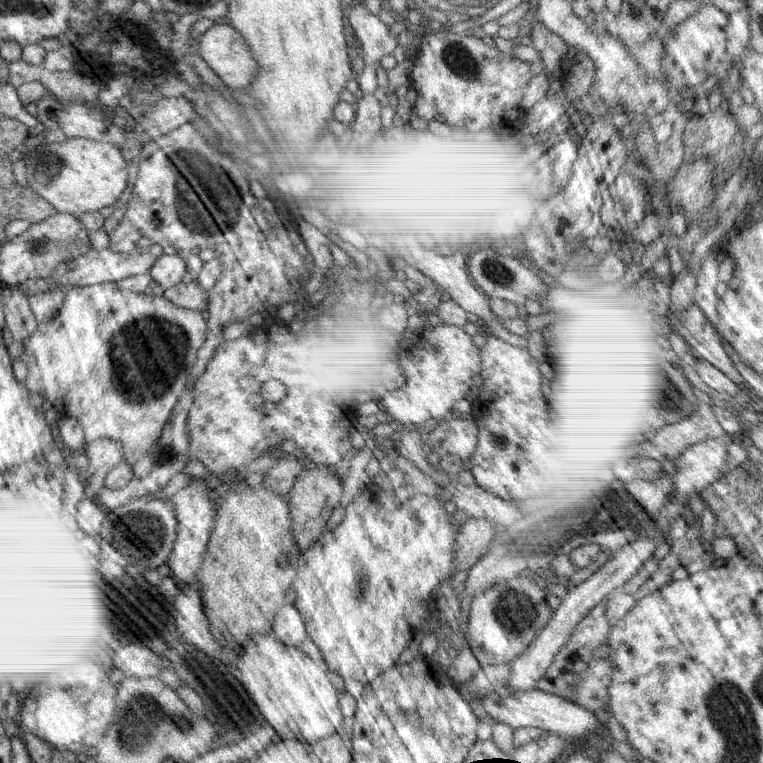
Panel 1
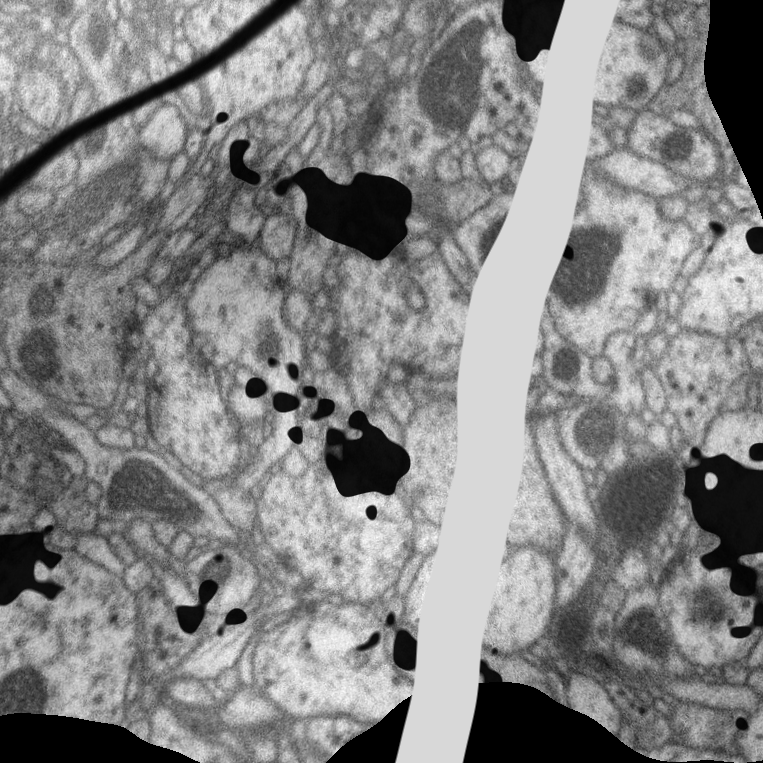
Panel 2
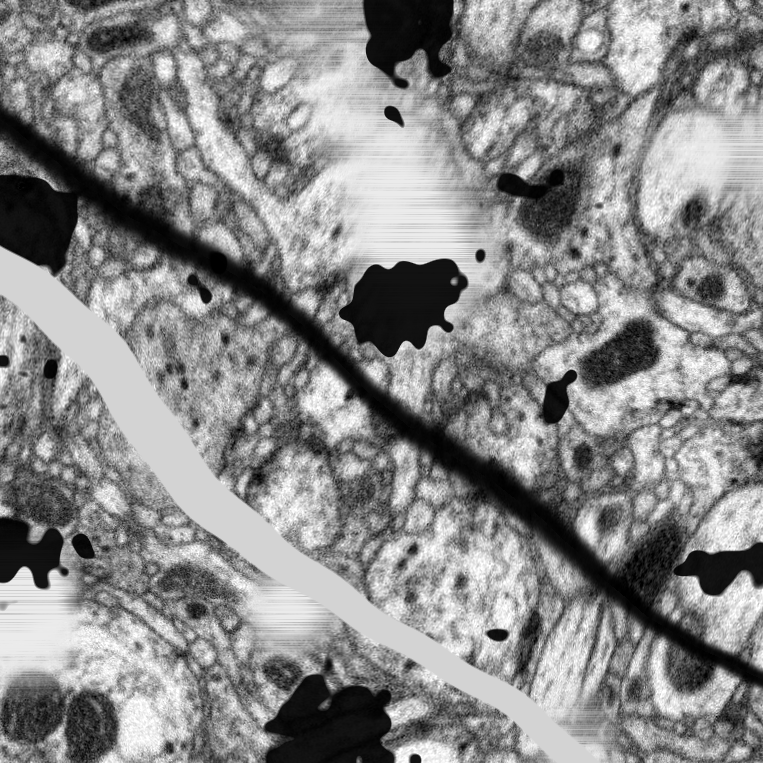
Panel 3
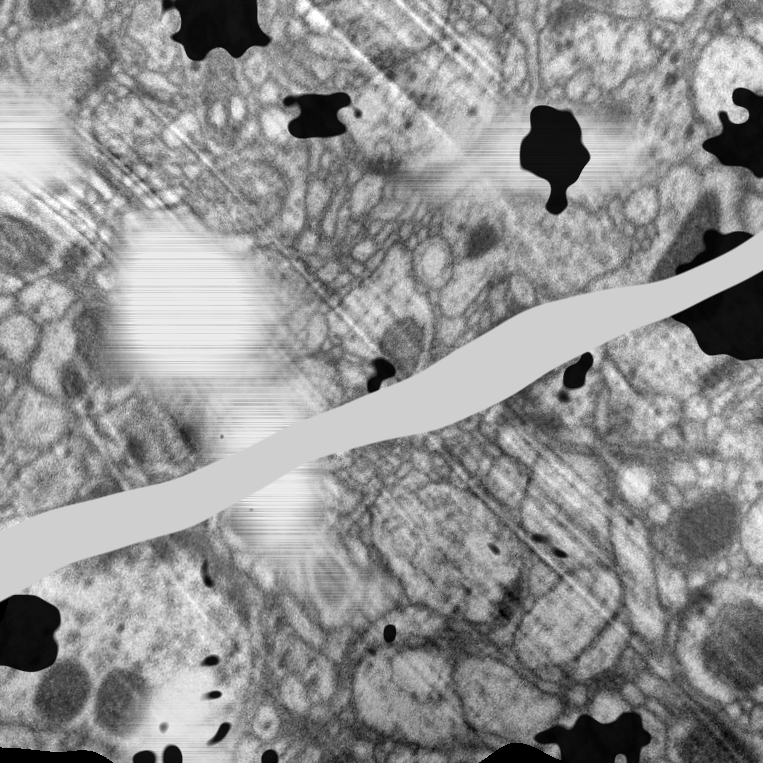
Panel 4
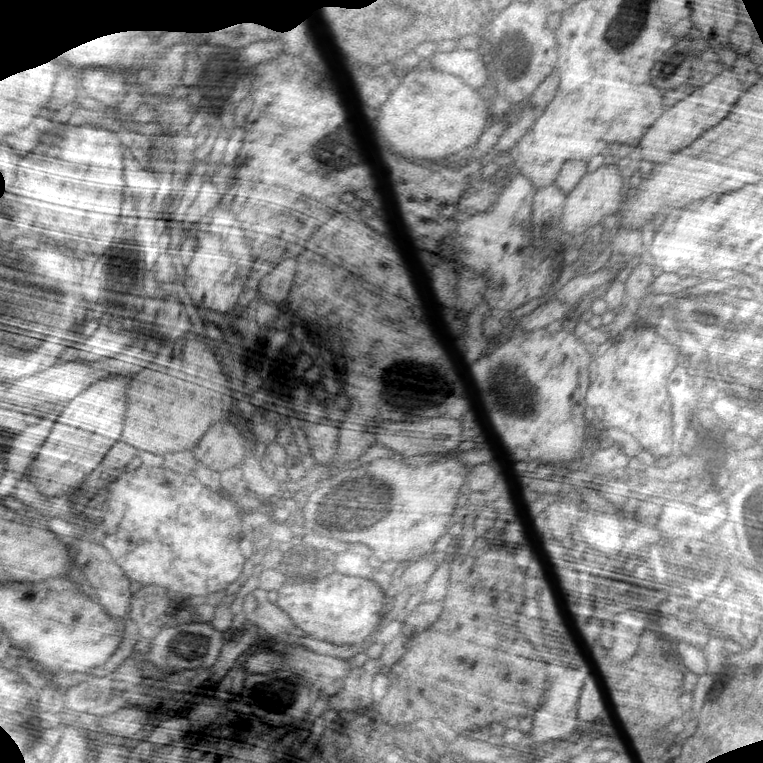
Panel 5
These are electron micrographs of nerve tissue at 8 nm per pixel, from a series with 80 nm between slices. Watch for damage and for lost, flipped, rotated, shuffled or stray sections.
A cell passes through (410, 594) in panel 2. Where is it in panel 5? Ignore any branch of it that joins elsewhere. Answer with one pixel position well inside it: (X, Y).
(90, 422)

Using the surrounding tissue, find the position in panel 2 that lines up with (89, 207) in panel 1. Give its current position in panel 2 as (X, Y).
(617, 102)

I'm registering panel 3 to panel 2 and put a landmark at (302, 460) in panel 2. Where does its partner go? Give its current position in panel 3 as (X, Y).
(431, 508)

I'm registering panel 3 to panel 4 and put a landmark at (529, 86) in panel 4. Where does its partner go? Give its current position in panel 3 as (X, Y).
(455, 167)

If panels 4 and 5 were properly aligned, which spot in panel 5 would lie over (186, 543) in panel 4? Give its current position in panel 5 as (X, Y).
(284, 757)

